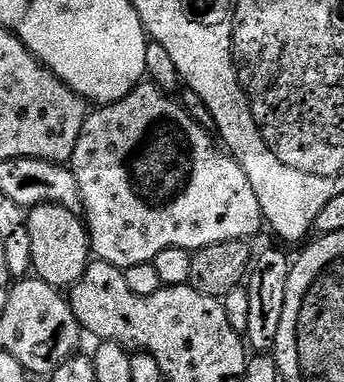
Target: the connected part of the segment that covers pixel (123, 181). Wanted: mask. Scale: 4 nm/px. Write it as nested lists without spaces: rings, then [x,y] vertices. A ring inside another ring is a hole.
[[[140,83],[132,93],[125,95],[125,99],[96,108],[88,116],[85,127],[81,131],[81,139],[77,139],[75,154],[72,155],[69,162],[71,174],[77,179],[81,213],[85,218],[87,234],[91,236],[92,254],[98,260],[124,270],[137,263],[152,262],[159,252],[166,249],[181,248],[196,251],[226,241],[246,242],[259,228],[264,228],[265,222],[261,211],[261,203],[257,203],[257,195],[253,195],[253,183],[249,183],[245,171],[235,162],[234,157],[220,148],[217,141],[217,146],[215,146],[214,140],[216,141],[216,138],[213,136],[212,130],[206,129],[201,123],[195,121],[189,111],[184,109],[174,96],[164,93],[162,89],[150,83]]]

